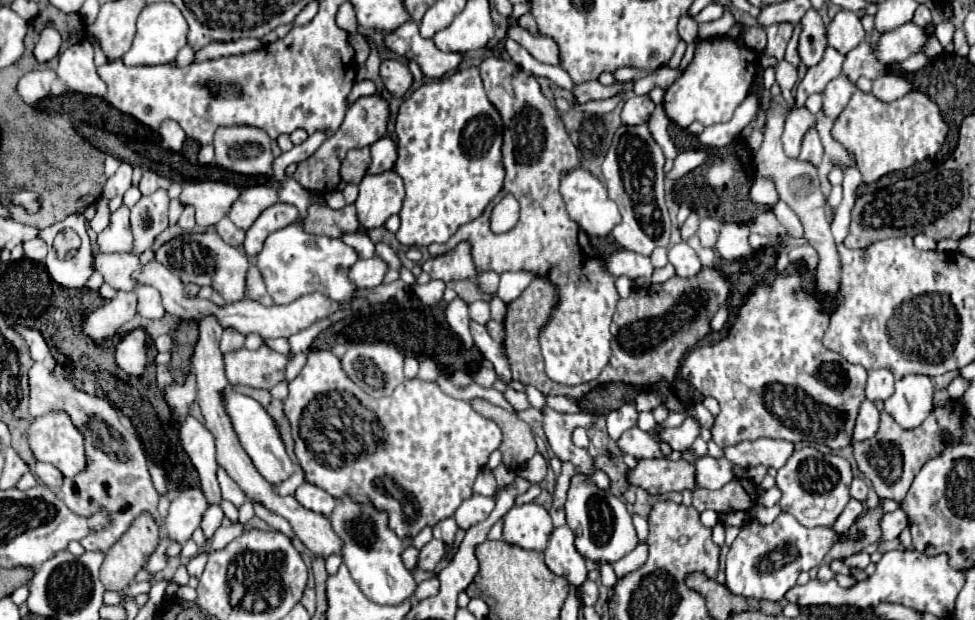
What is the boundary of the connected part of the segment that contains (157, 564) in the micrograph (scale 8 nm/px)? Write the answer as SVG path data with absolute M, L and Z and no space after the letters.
M162 539L160 541L160 545L158 545L158 549L150 555L150 559L148 559L148 565L146 565L146 569L148 571L152 571L152 573L158 573L158 571L162 571L164 567L166 567L166 563L168 563L168 557L166 557L166 549L168 549L168 545L172 543L172 539Z

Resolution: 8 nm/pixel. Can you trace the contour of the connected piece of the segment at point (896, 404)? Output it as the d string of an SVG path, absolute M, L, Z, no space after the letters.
M906 375L896 381L896 391L884 401L884 411L890 413L904 429L918 427L934 409L934 385L928 375Z

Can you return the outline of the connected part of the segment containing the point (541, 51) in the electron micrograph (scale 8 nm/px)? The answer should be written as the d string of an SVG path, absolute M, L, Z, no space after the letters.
M518 23L508 25L508 37L514 39L516 43L520 43L540 63L548 63L548 65L558 65L560 63L558 45L550 37L542 37L542 35L534 37L526 29L522 29Z

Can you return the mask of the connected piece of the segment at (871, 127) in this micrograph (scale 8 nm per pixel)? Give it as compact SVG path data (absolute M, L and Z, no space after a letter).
M854 91L842 115L834 121L832 135L854 157L854 167L862 173L862 183L876 183L892 171L902 171L926 157L934 157L946 141L948 125L938 105L920 91L912 91L892 103L880 101L872 93Z

